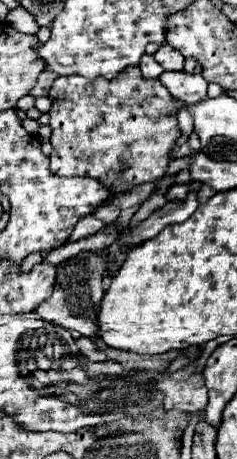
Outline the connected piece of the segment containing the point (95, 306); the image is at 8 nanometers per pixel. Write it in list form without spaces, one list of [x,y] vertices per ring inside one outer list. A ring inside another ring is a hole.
[[[79,253],[77,259],[69,259],[65,265],[57,267],[57,283],[53,297],[41,303],[35,311],[49,323],[55,323],[63,329],[73,329],[81,333],[83,337],[93,339],[101,351],[107,351],[105,343],[101,343],[97,335],[97,315],[99,315],[99,303],[103,299],[103,253]]]

